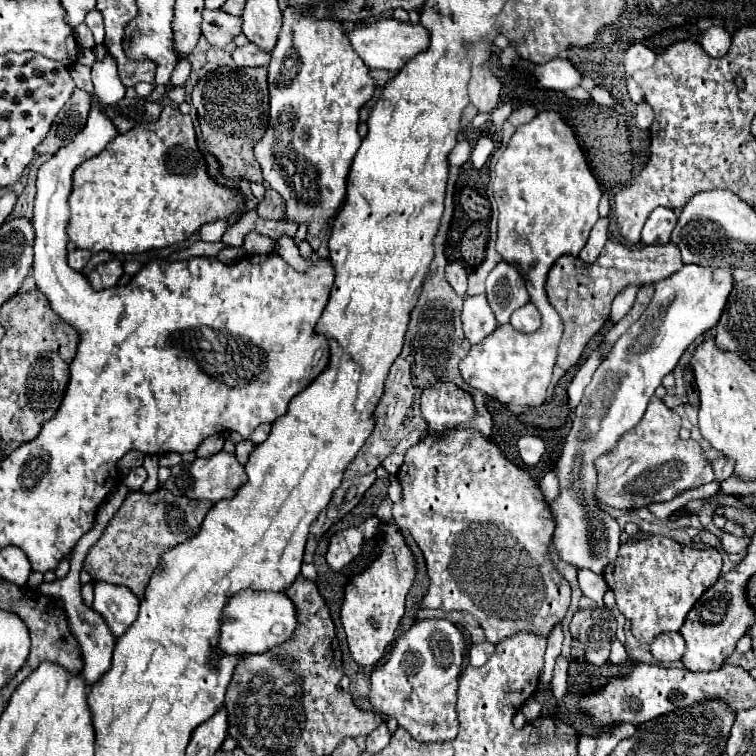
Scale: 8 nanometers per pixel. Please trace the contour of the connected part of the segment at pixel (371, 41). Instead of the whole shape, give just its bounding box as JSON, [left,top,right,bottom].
[346,17,430,71]

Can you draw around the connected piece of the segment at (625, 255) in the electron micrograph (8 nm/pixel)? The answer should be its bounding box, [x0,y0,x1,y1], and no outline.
[546,241,682,371]

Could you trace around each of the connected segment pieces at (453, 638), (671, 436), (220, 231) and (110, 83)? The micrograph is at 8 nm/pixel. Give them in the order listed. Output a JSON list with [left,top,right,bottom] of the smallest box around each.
[[370,619,464,743],[594,397,714,509],[199,220,227,242],[92,55,126,103]]

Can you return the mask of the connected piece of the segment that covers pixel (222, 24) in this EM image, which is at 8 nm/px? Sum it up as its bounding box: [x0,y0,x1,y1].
[202,9,242,47]

